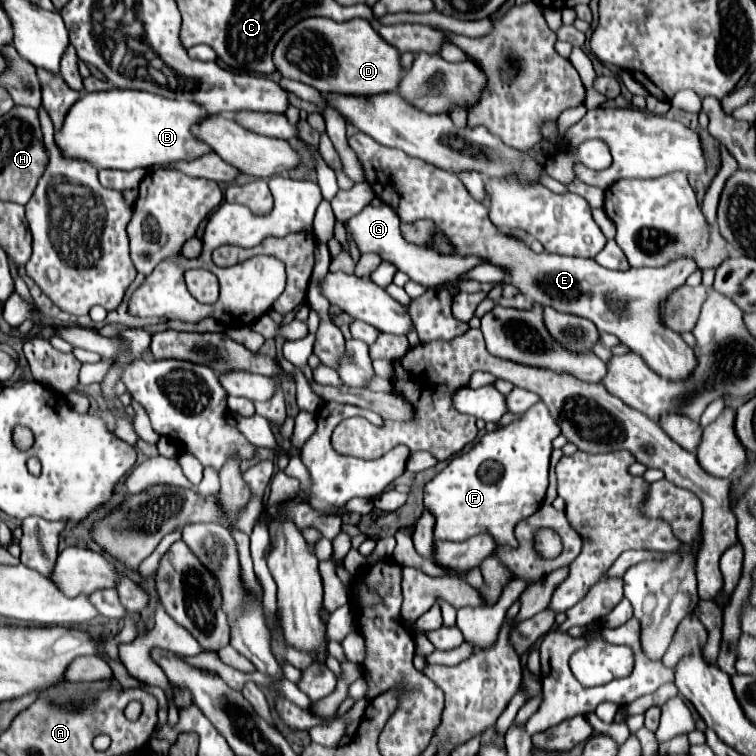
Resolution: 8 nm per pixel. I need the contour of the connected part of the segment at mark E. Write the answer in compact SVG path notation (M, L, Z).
M356 133L348 141L350 141L350 147L356 151L356 155L366 171L366 181L372 185L372 191L376 193L376 197L382 199L384 203L388 203L398 213L398 217L402 221L412 223L418 219L432 219L438 225L438 229L452 241L452 245L456 247L456 255L480 255L480 257L486 257L492 265L506 267L510 273L508 283L518 287L534 303L550 305L562 313L574 313L574 315L590 319L598 327L598 331L616 335L624 345L628 345L634 353L638 353L652 371L656 371L664 379L674 379L674 381L686 379L686 375L690 375L690 371L694 371L694 363L698 363L694 351L682 341L682 337L678 333L666 329L660 321L662 301L670 295L670 291L684 285L690 273L698 271L698 265L694 263L694 259L690 259L690 257L674 259L674 263L666 263L666 267L656 267L656 269L646 267L646 269L610 271L610 269L598 265L594 259L552 255L548 251L536 255L526 243L512 239L504 231L496 229L492 225L492 221L488 219L488 209L482 207L482 203L476 201L466 191L466 187L460 183L460 179L456 175L450 175L450 171L442 171L440 167L422 163L422 159L408 157L406 153L402 153L398 149L382 147L366 133Z

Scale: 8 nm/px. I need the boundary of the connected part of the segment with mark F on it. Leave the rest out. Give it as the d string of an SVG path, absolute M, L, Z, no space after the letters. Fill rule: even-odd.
M540 401L530 407L520 421L514 421L506 427L498 427L492 433L486 433L468 453L456 455L432 481L424 485L424 505L434 513L434 539L442 541L466 541L478 533L490 533L498 545L518 547L514 537L514 527L520 519L530 517L538 511L546 487L548 487L548 463L552 453L552 439L560 435L560 427L550 417L546 405Z

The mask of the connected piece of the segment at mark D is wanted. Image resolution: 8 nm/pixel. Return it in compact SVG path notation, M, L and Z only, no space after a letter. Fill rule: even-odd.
M326 17L302 19L278 41L274 65L282 77L302 81L320 93L374 95L396 91L402 75L400 53L388 45L366 19L350 19L344 23Z

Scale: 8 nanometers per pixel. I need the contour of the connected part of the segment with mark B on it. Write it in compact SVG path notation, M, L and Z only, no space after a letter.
M108 89L86 93L68 111L62 127L54 131L56 147L66 159L82 159L98 169L136 169L190 161L210 153L206 143L192 137L190 127L208 113L192 101L176 101L146 91Z

